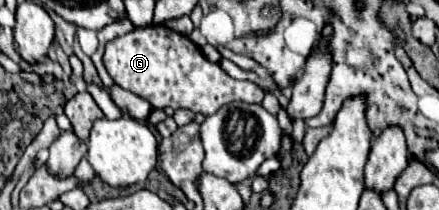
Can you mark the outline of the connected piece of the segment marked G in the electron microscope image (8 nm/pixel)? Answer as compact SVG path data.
M153 24L147 28L135 28L123 36L113 38L105 44L103 64L117 86L151 102L155 108L185 108L204 116L214 114L223 104L235 100L261 104L273 116L277 116L281 108L273 94L265 94L257 84L249 80L231 78L219 64L209 62L201 54L199 46L195 46L187 36L167 26Z

